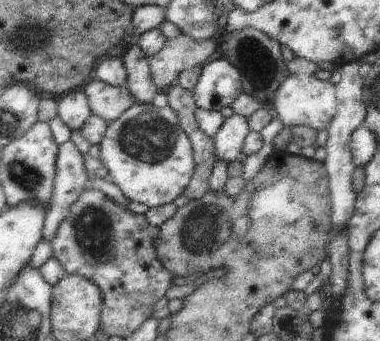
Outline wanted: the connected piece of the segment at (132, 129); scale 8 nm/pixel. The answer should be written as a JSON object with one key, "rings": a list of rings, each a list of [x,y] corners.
{"rings":[[[136,103],[109,123],[100,143],[100,158],[108,169],[106,180],[114,183],[128,200],[143,203],[149,208],[170,204],[181,196],[196,168],[191,140],[181,127],[175,111],[169,106],[158,108],[152,103]]]}

